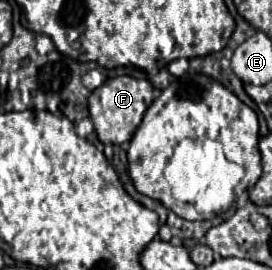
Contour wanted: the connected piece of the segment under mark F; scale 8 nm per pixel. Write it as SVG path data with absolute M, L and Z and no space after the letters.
M117 76L113 80L107 80L97 90L93 90L89 96L89 116L95 124L99 140L103 144L129 142L151 102L153 102L153 84L149 80L139 80L131 76Z

